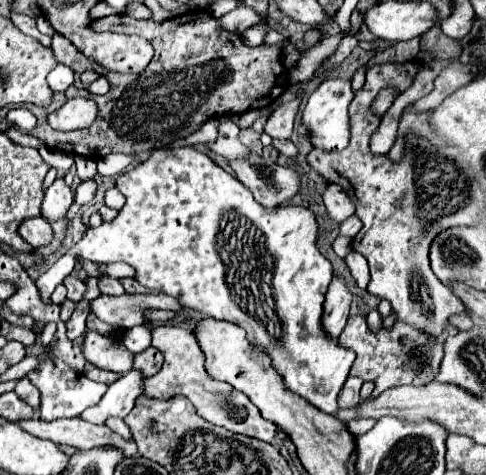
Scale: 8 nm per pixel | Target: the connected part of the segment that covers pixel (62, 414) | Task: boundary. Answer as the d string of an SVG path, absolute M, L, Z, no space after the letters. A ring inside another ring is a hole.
M45 348L45 352L39 356L39 364L27 374L27 378L39 388L41 392L41 418L43 420L57 420L57 418L73 418L79 416L85 408L99 404L103 394L107 392L107 384L99 384L89 380L85 374L79 374L71 370L61 358L53 356L51 348Z

